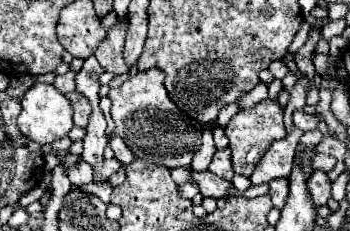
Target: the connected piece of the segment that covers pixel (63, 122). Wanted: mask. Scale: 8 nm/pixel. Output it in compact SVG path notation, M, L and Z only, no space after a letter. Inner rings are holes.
M34 84L22 98L18 128L38 144L52 144L72 128L70 100L52 84Z

